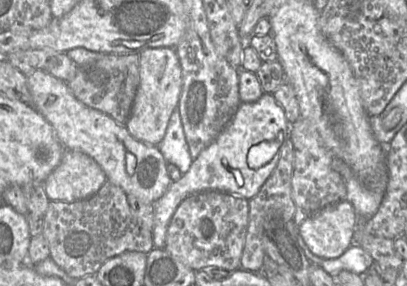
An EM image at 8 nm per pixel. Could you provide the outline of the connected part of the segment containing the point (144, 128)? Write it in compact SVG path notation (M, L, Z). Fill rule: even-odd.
M173 47L146 48L138 55L140 81L126 128L135 139L157 146L164 138L171 114L179 103L181 66Z

